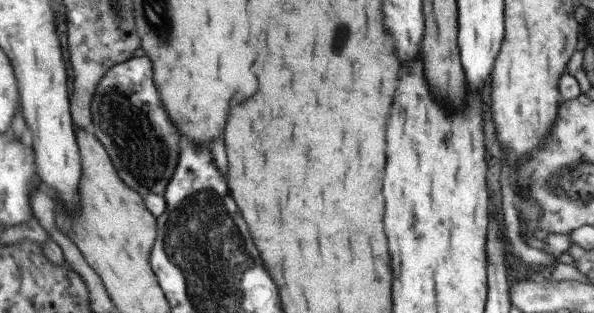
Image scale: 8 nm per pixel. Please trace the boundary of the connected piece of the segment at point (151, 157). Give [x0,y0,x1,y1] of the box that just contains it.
[92,54,181,197]

